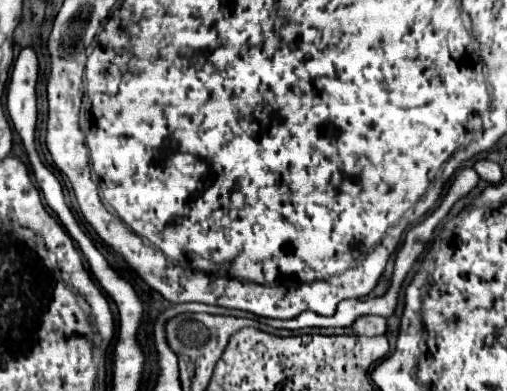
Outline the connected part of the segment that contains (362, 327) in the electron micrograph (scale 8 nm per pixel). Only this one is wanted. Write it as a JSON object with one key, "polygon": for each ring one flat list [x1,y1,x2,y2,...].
{"polygon":[[363,316,363,318,355,320,355,324,351,324,351,328,345,328,343,332,375,336,375,334,383,334,385,330,387,330,387,320,385,318,381,318,381,316]]}

